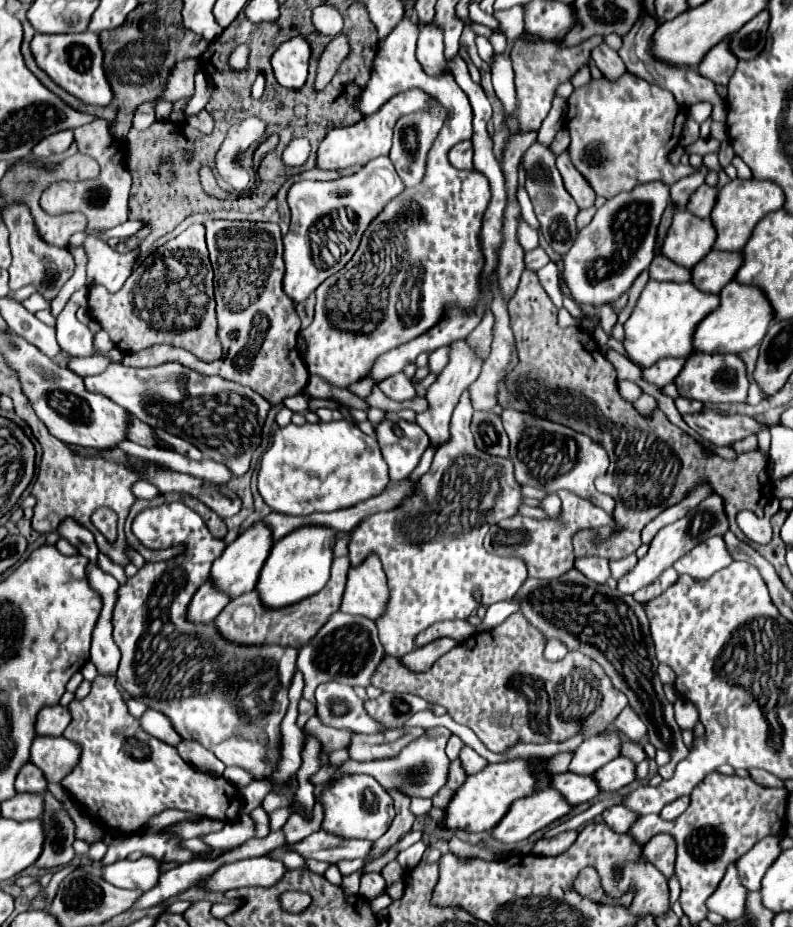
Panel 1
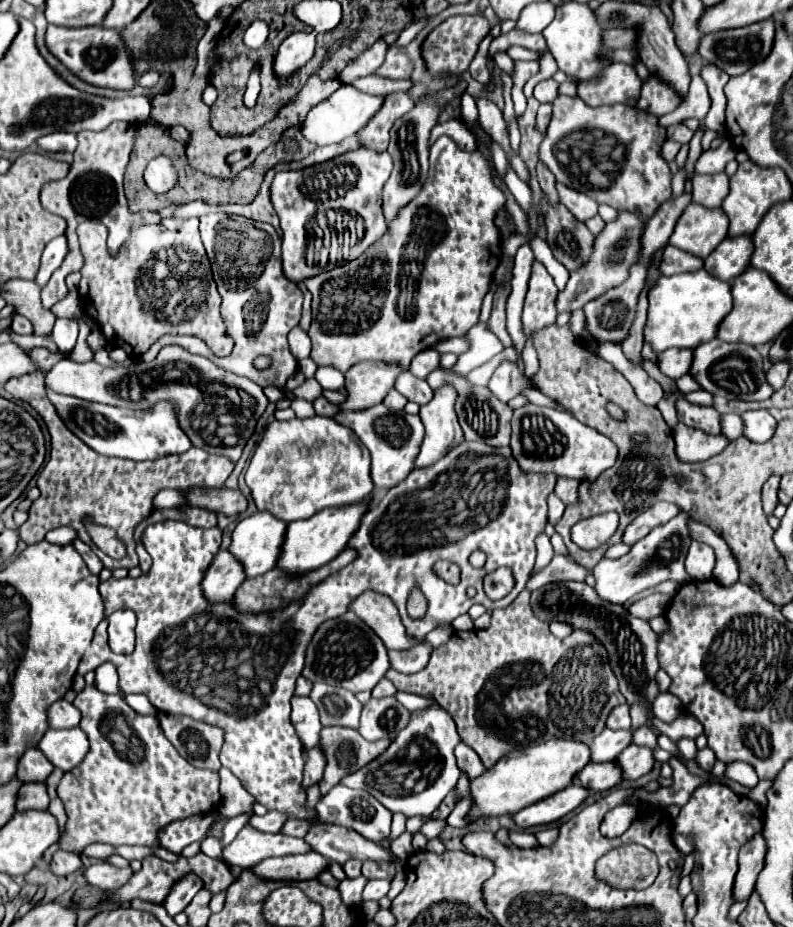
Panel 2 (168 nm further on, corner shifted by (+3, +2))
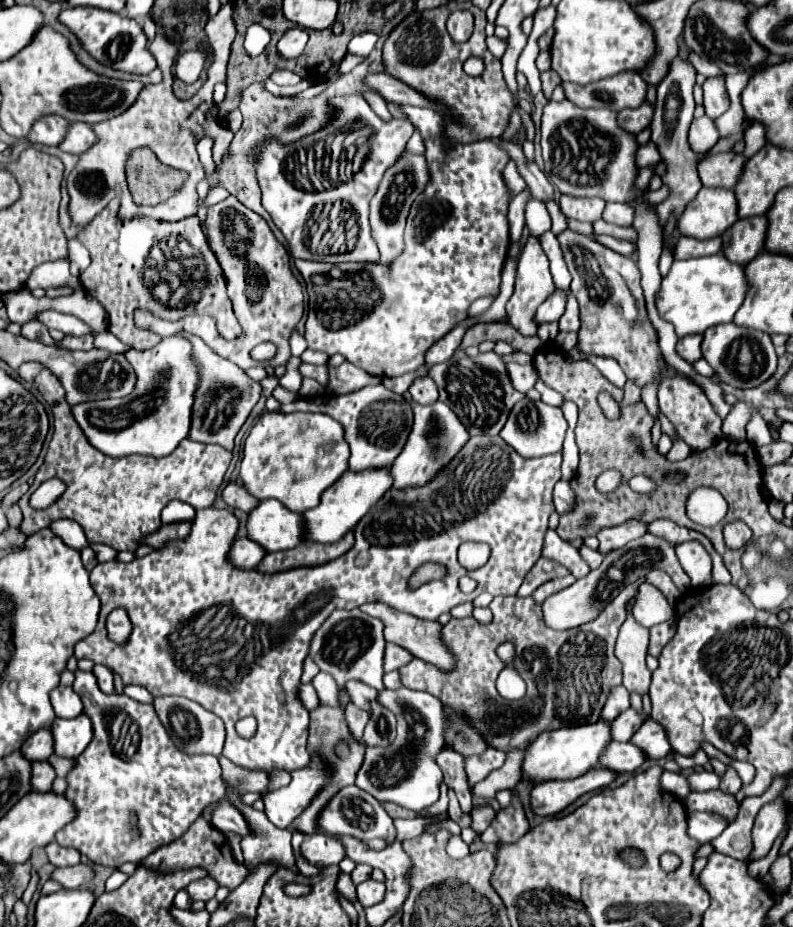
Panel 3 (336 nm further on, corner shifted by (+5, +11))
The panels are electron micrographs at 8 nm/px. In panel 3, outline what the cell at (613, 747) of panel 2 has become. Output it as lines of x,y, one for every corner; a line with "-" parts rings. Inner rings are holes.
635,709
623,711
615,721
609,723
609,727
611,727
611,741
629,741
645,719
647,717
643,713
637,713

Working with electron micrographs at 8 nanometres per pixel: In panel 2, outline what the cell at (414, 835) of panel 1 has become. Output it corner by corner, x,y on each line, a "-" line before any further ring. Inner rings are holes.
429,820
421,827
419,833
423,834
427,839
430,840
438,837
444,831
446,825
446,820

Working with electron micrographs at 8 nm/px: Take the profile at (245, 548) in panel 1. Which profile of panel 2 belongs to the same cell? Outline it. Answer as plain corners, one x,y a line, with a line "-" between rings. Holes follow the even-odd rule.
255,512
237,524
229,548
231,554
243,560
249,578
275,568
281,556
285,530
287,522
269,512

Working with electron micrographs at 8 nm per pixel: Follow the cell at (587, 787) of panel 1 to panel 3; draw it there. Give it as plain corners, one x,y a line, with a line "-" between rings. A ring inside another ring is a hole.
609,743
601,753
601,767
615,773
633,773
645,763
645,755
631,743

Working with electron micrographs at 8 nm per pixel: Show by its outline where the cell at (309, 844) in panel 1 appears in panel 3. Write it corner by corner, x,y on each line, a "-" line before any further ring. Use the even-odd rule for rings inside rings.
221,805
213,811
213,819
211,819
211,825
217,827
219,831
237,831
241,837
245,835
251,835
251,827
245,819
245,815
237,809
237,807
231,807
231,805

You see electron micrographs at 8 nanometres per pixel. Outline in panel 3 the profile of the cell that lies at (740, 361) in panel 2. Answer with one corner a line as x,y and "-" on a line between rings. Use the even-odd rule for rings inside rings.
721,323
721,325
709,327
709,331
705,331
705,335
703,335
701,353
703,353
703,359
715,371
715,377
721,383
731,385
735,389
759,387
777,369
777,355
775,355
769,335
763,331
737,327
735,323
725,323
725,325

